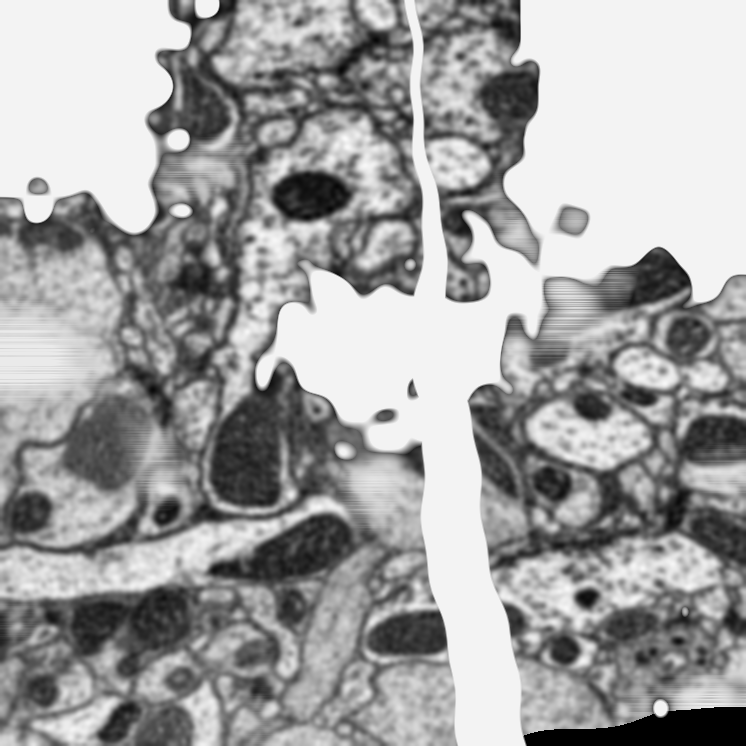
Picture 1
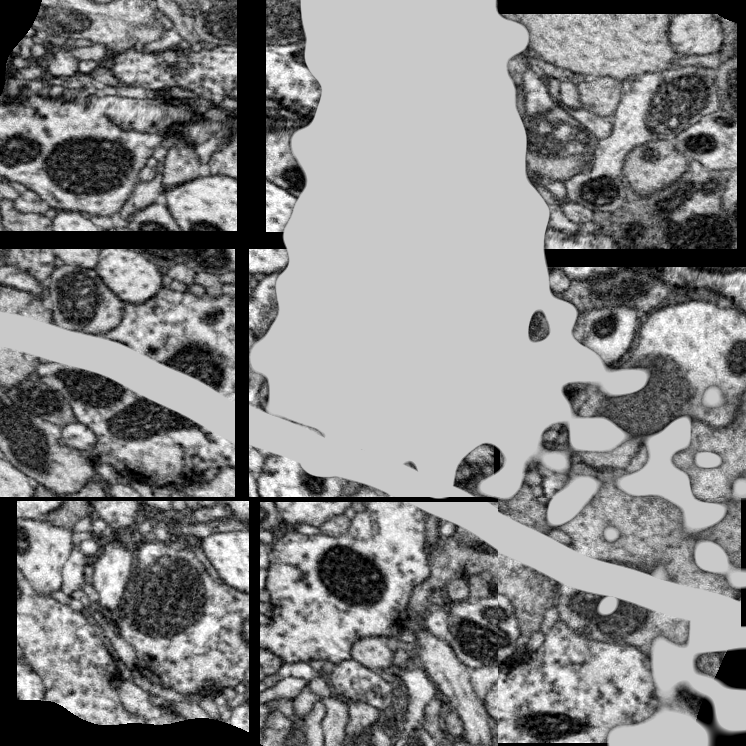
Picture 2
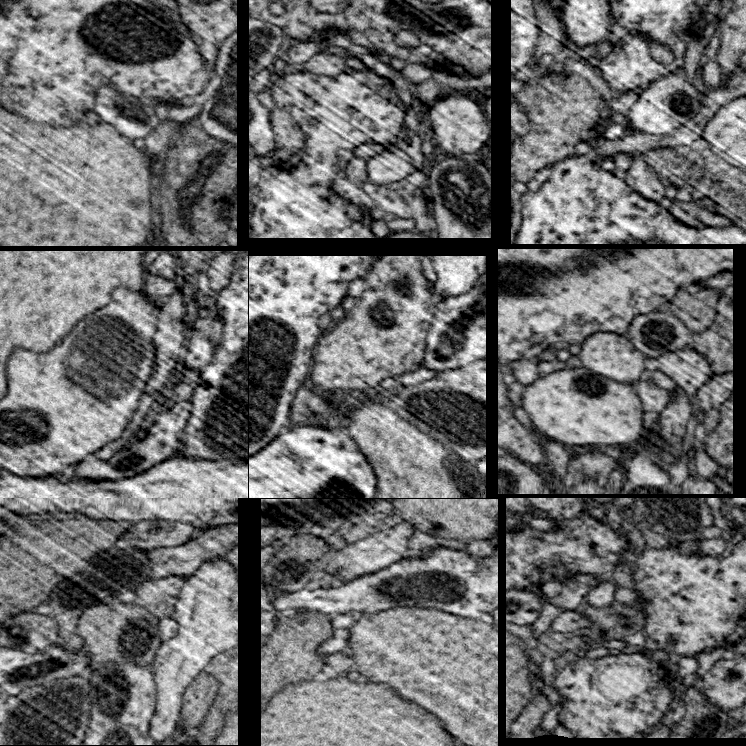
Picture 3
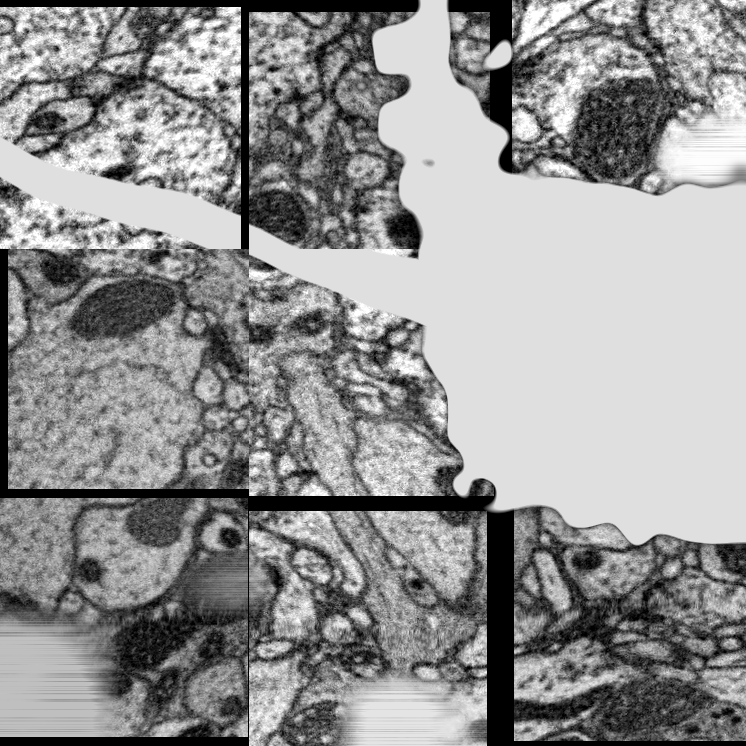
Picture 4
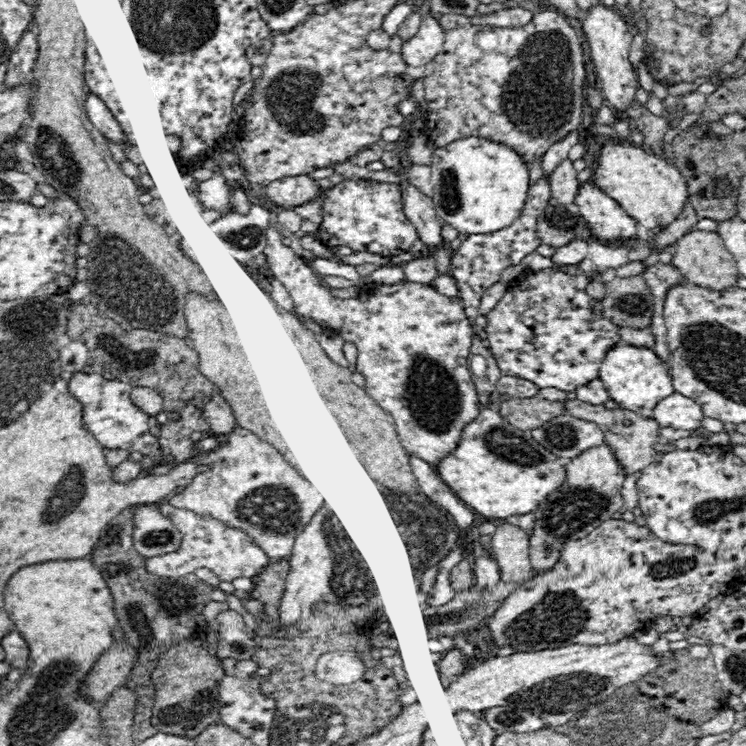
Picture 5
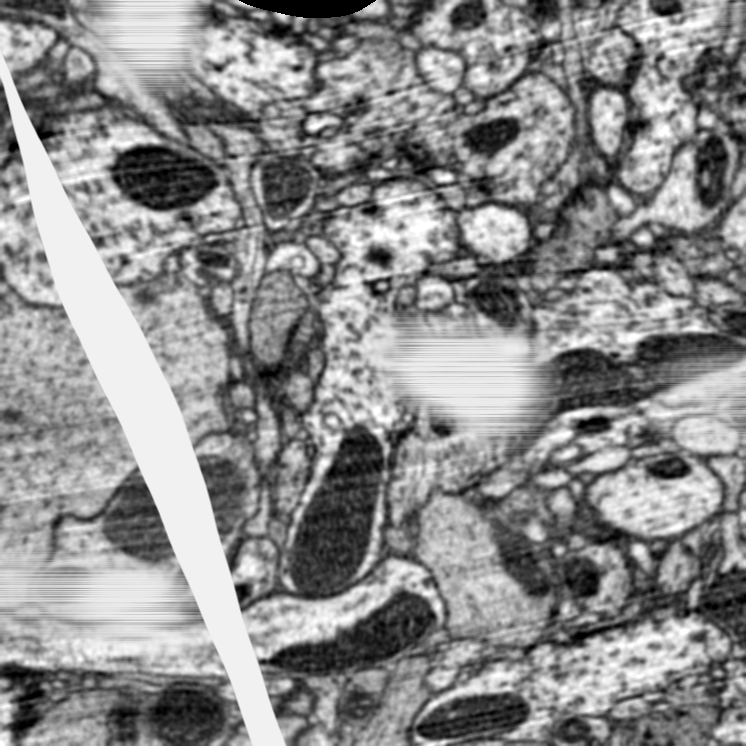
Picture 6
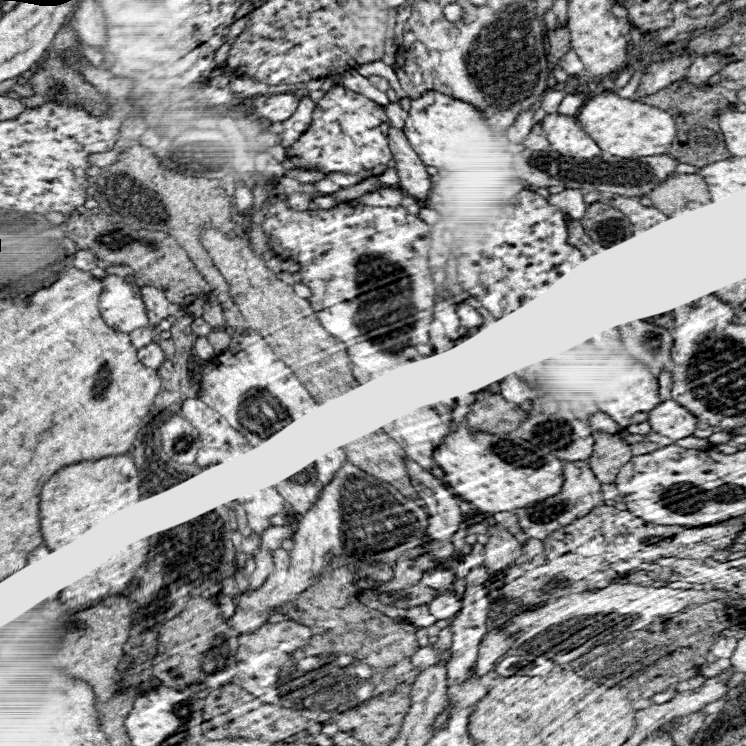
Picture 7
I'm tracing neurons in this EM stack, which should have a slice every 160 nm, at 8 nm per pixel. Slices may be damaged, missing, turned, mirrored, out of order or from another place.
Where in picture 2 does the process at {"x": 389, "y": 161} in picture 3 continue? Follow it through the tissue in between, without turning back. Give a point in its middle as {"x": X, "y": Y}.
{"x": 295, "y": 482}

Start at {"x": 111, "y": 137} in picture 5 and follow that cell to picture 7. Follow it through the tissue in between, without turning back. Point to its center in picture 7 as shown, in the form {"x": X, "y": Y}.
{"x": 87, "y": 19}

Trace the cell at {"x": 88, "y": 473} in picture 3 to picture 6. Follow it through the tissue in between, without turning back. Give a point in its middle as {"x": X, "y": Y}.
{"x": 254, "y": 574}

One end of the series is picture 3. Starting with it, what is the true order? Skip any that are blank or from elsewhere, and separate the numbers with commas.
3, 6, 1, 2, 4, 7, 5

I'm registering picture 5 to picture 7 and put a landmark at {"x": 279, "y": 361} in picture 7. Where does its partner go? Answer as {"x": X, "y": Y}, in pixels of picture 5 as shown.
{"x": 287, "y": 464}

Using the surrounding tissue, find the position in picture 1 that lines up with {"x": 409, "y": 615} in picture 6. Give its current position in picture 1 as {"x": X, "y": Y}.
{"x": 341, "y": 533}

